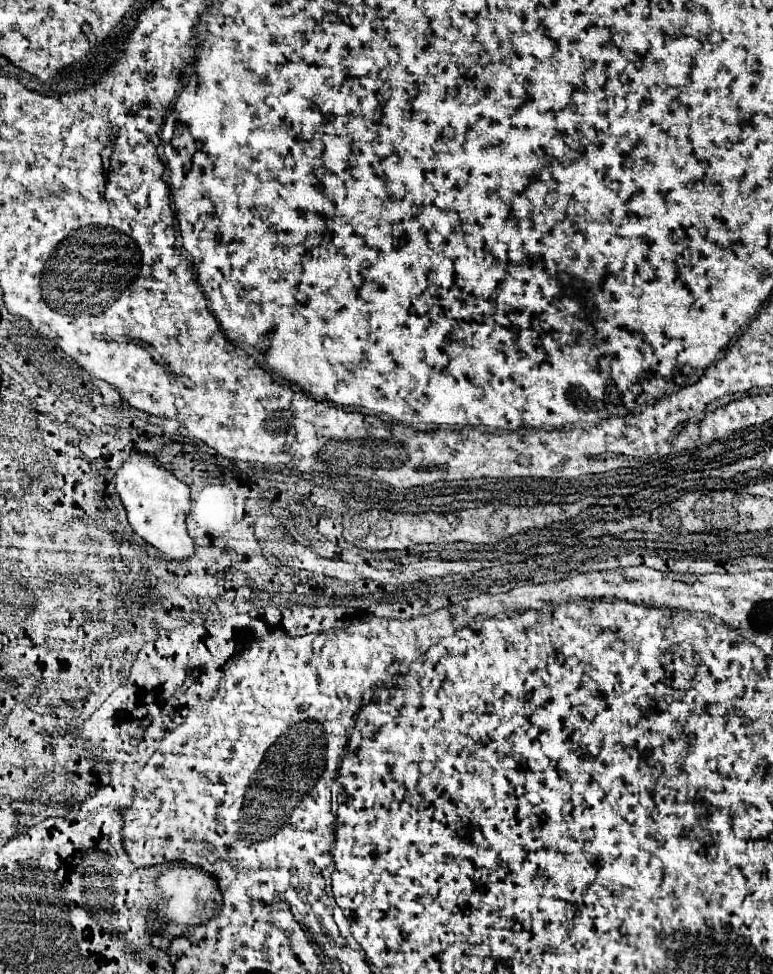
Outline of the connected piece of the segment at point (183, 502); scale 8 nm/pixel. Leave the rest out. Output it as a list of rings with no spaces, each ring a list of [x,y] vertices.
[[[132,452],[126,462],[116,470],[114,484],[128,516],[136,516],[134,520],[130,520],[130,526],[140,538],[144,538],[144,542],[162,550],[172,560],[184,560],[194,552],[194,542],[188,536],[184,522],[190,506],[190,490],[184,482],[166,472],[154,456]]]

